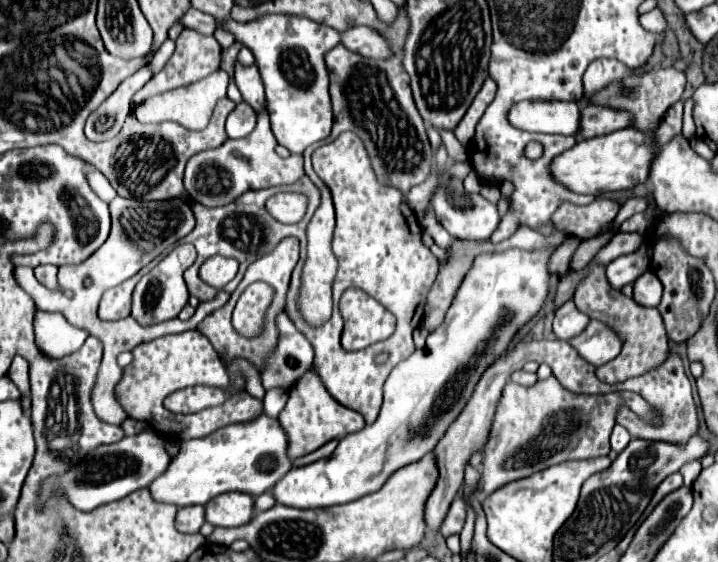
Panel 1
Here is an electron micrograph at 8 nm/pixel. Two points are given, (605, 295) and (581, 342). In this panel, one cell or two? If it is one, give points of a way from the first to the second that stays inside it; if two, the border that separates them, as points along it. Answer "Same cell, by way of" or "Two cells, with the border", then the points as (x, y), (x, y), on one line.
Two cells, with the border (591, 320), (604, 322), (604, 325), (615, 330), (623, 340), (623, 351), (619, 356), (612, 359), (612, 361), (608, 361), (604, 366), (597, 368)

